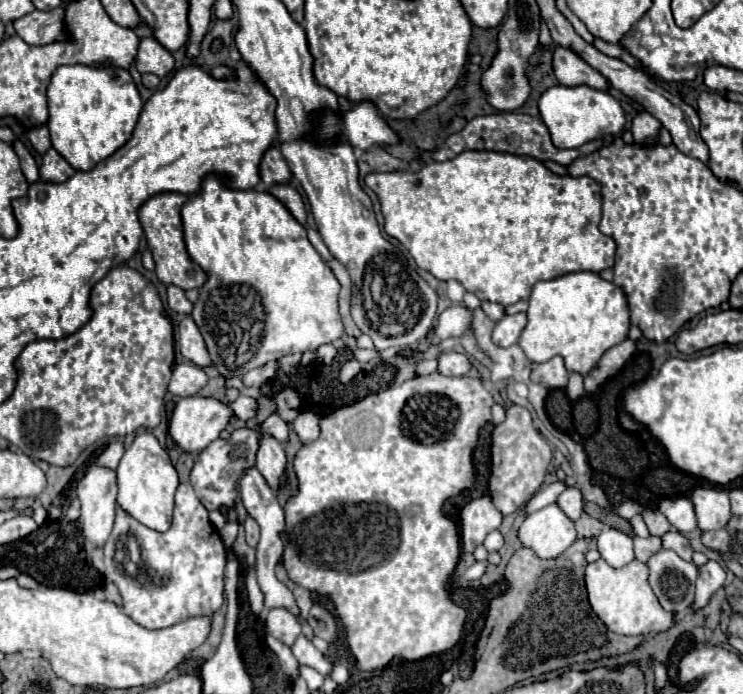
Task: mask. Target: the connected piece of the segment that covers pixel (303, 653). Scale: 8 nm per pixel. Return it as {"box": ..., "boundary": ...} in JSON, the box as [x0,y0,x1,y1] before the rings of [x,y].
{"box":[293,634,331,676],"boundary":[[[303,634],[295,640],[293,644],[293,654],[299,660],[299,664],[307,664],[315,670],[319,670],[323,676],[331,672],[331,662],[311,644],[311,640],[307,640]]]}

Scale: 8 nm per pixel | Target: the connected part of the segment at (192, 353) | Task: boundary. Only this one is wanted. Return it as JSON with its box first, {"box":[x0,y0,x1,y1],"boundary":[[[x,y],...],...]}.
{"box":[179,316,211,368],"boundary":[[[185,316],[179,322],[179,350],[195,366],[199,366],[199,368],[211,366],[209,354],[205,350],[205,342],[203,342],[201,332],[197,330],[197,326],[195,326],[191,316]]]}

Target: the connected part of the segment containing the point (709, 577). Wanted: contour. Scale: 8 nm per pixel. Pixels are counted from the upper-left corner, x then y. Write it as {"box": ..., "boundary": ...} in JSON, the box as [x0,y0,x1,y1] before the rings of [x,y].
{"box":[693,560,725,612],"boundary":[[[709,560],[707,564],[699,566],[699,578],[697,578],[697,594],[695,594],[695,602],[693,602],[693,610],[699,612],[703,610],[709,600],[713,598],[713,594],[723,586],[725,582],[725,570],[721,568],[719,562]]]}

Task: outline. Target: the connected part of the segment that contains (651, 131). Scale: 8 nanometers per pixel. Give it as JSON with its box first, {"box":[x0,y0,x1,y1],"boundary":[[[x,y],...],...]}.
{"box":[633,112,661,142],"boundary":[[[639,112],[639,116],[633,118],[633,138],[637,142],[653,142],[657,138],[657,130],[661,128],[661,122],[653,118],[649,112]]]}

